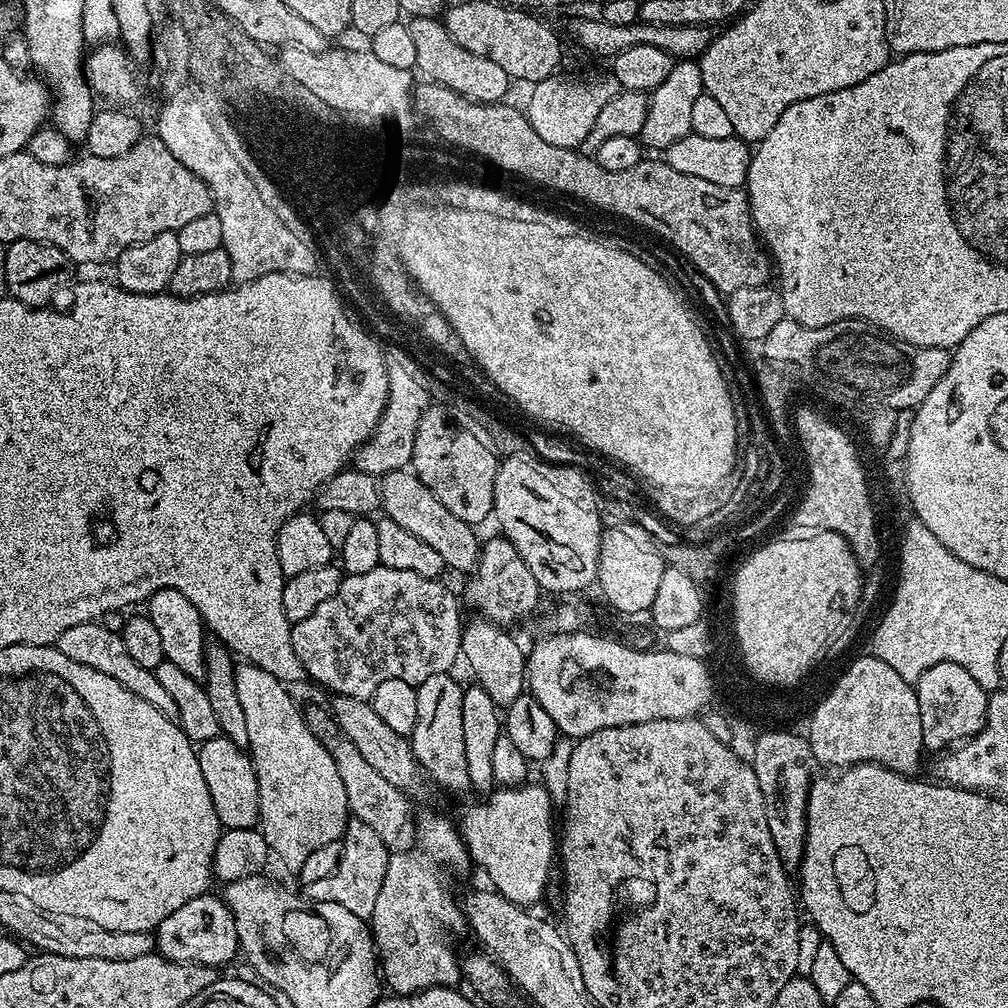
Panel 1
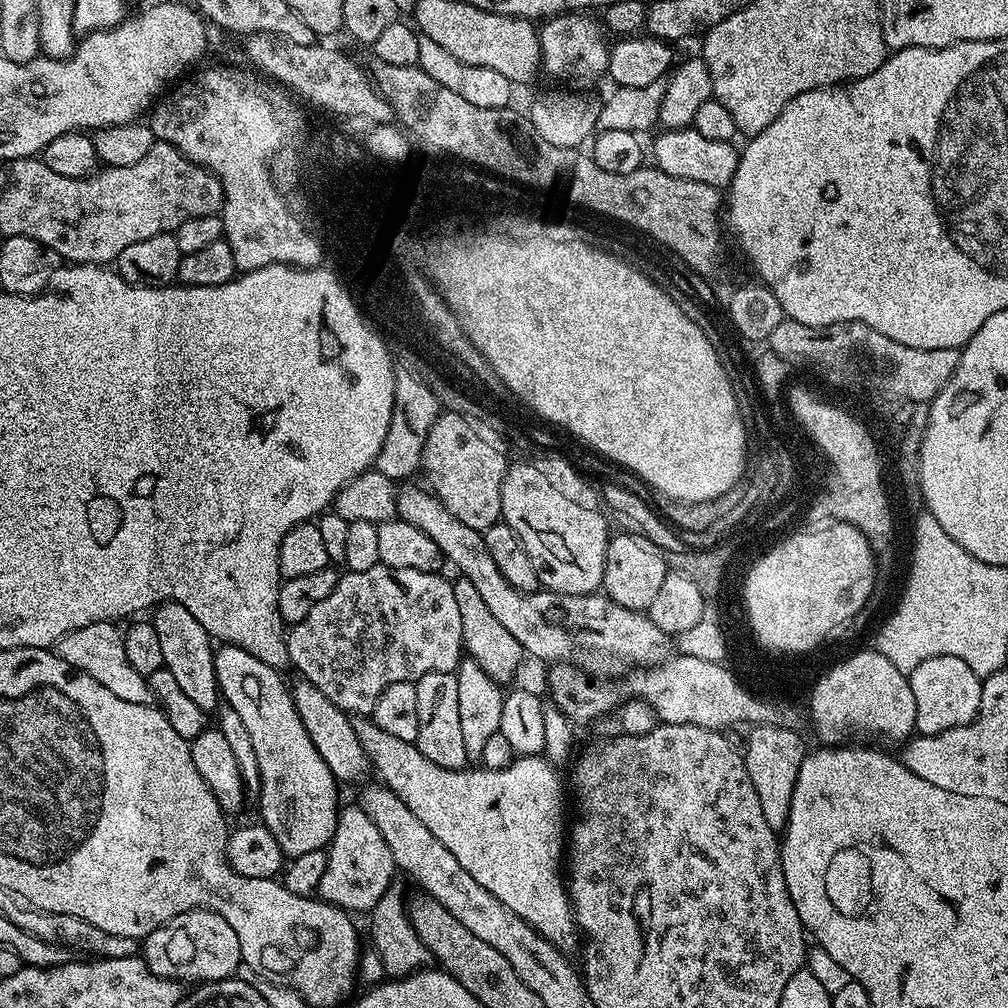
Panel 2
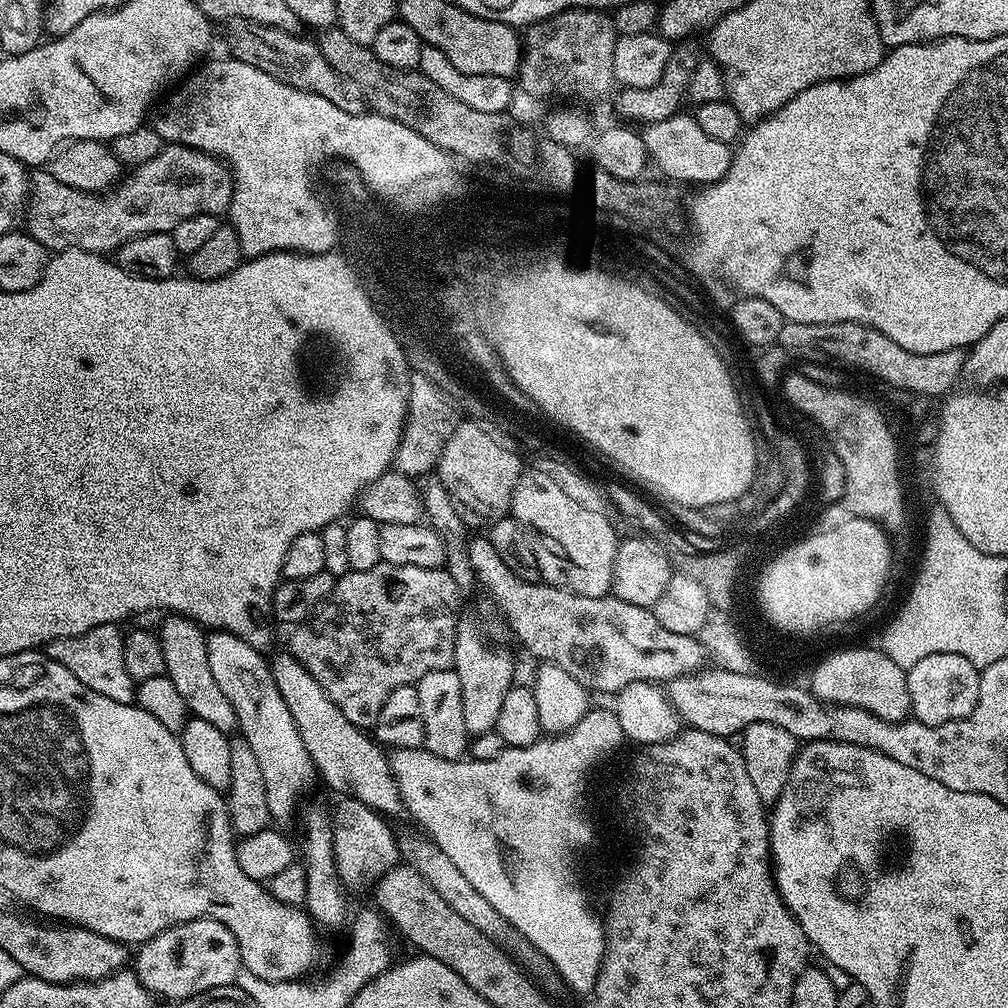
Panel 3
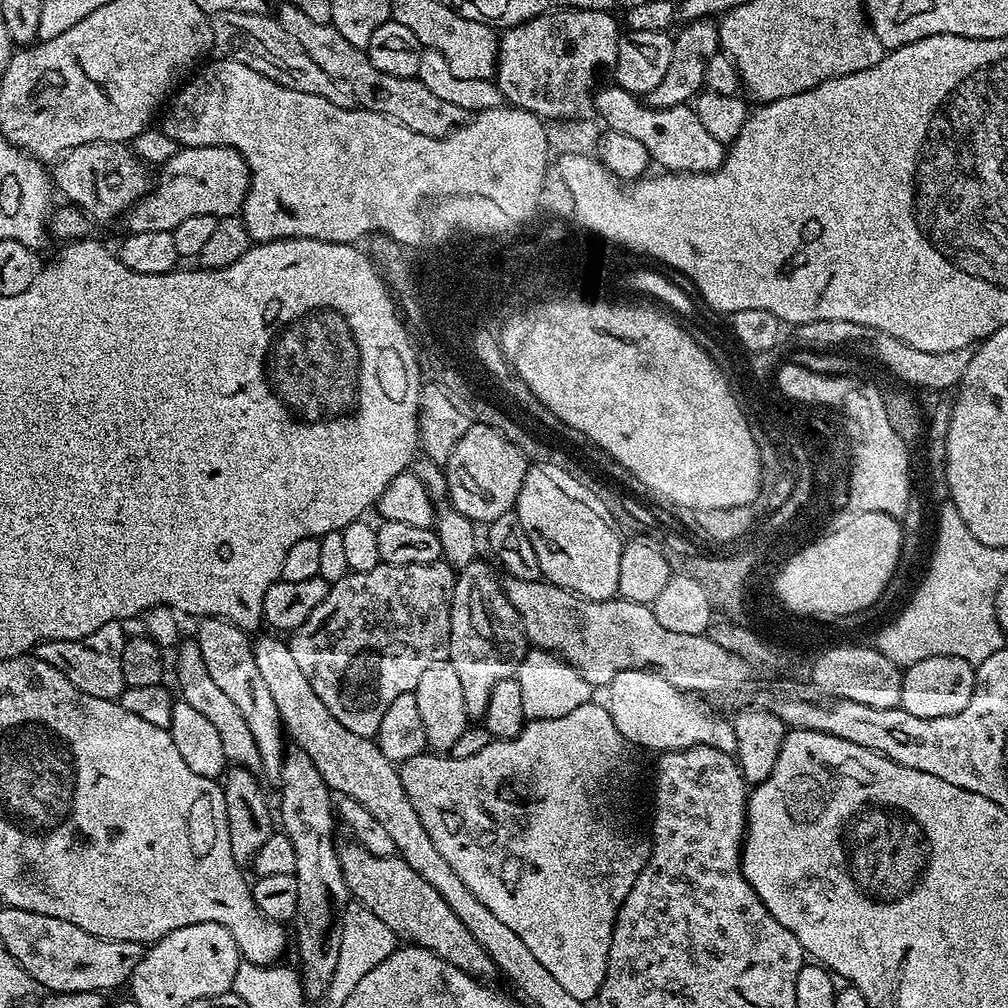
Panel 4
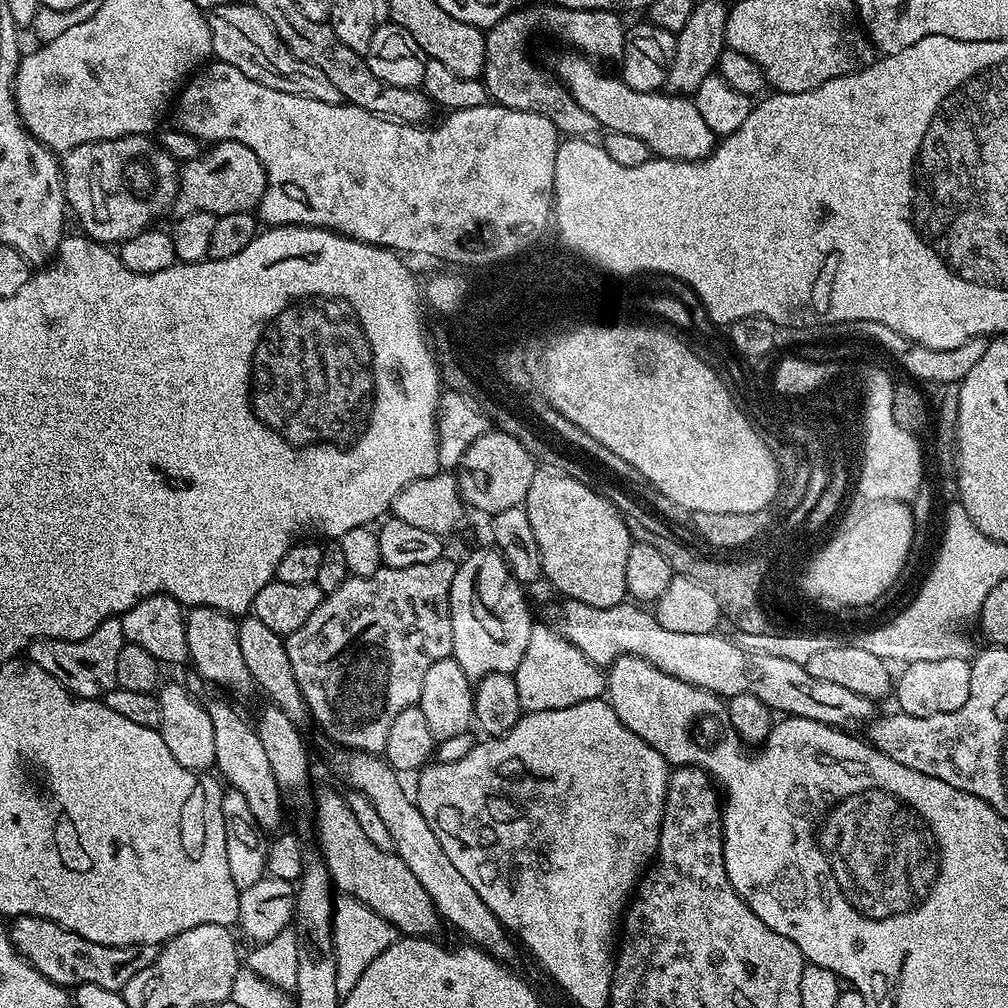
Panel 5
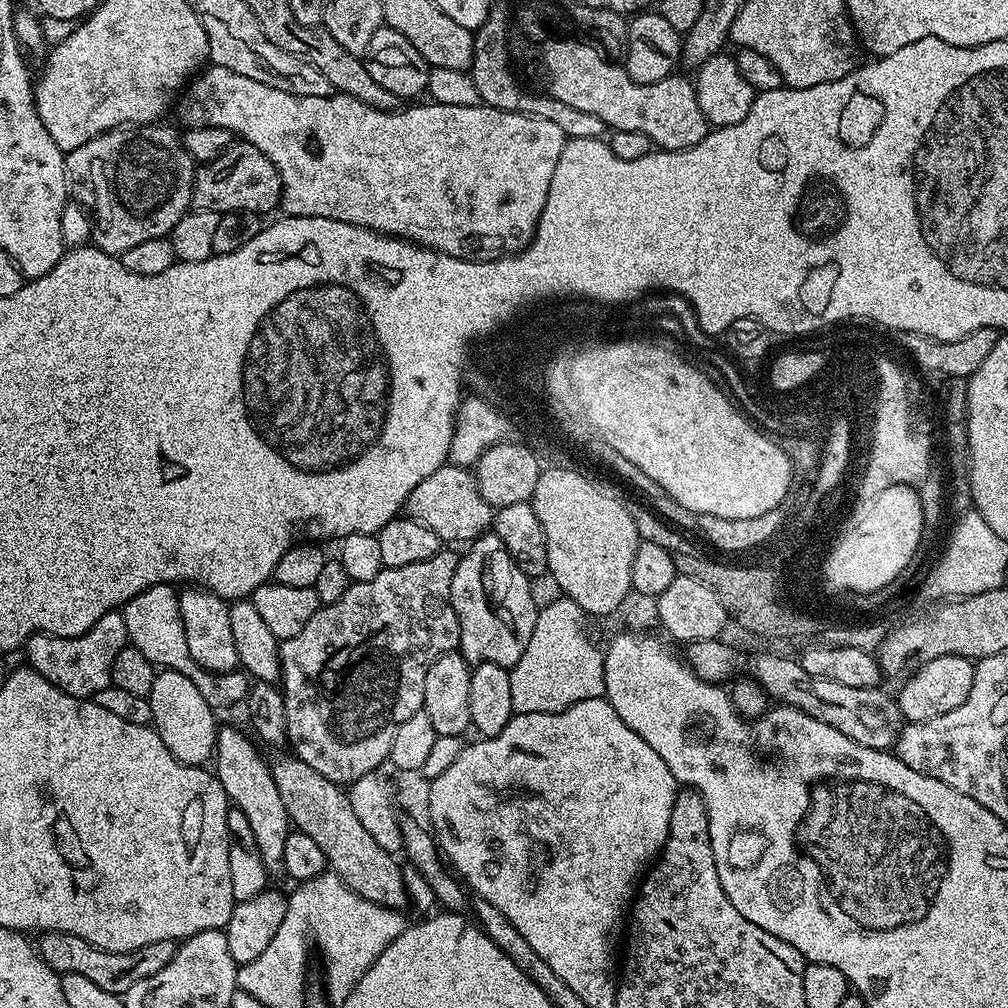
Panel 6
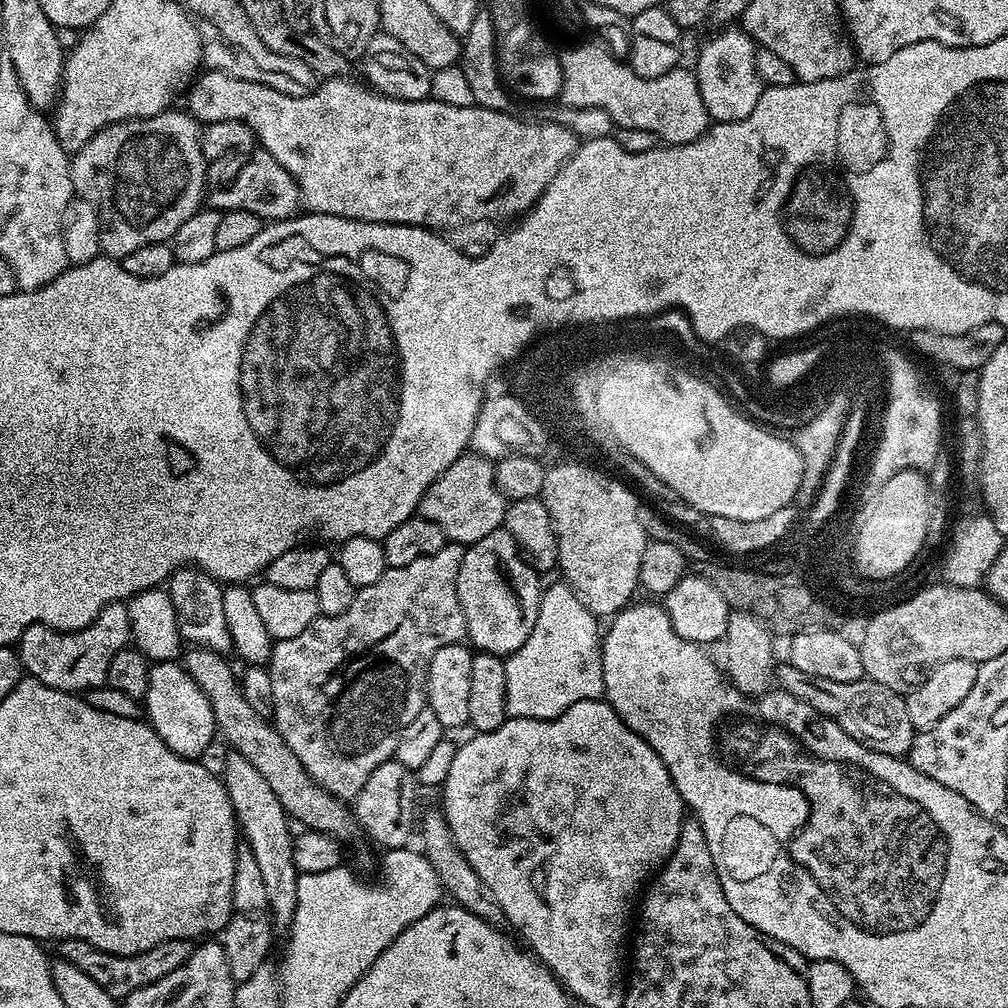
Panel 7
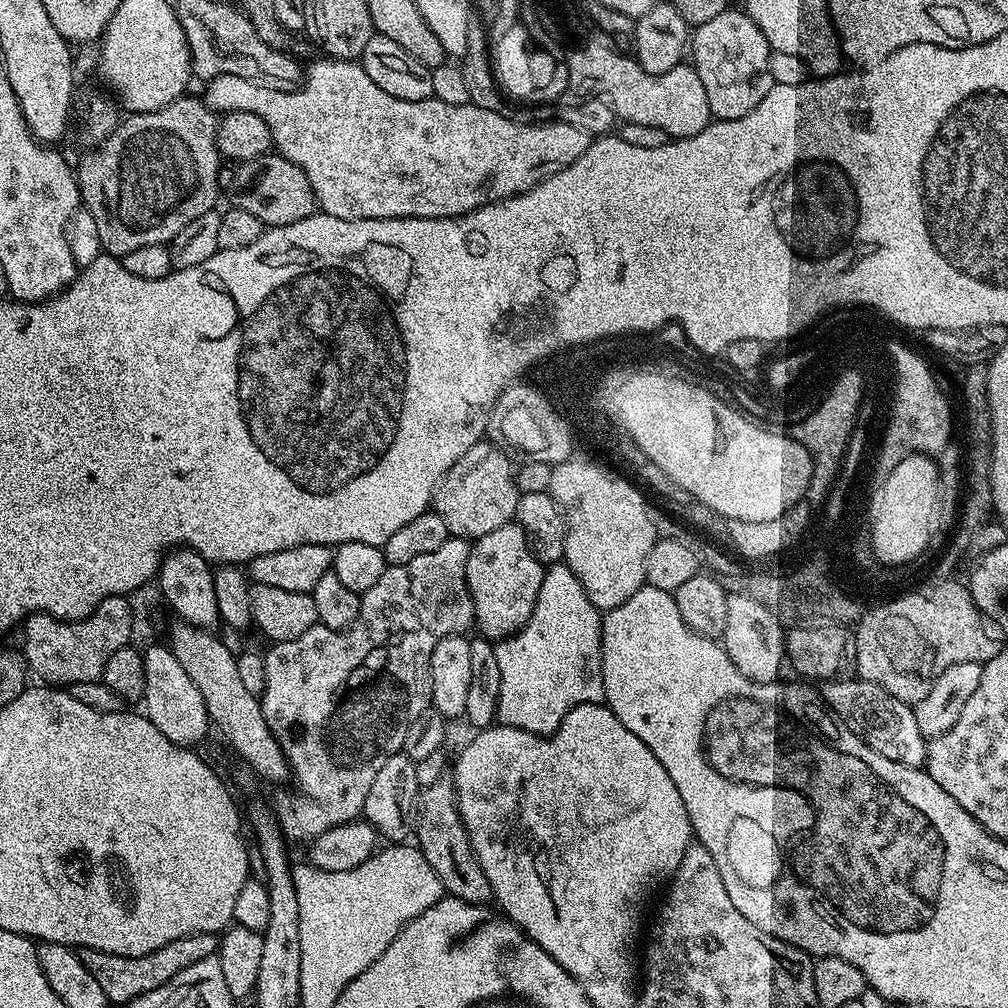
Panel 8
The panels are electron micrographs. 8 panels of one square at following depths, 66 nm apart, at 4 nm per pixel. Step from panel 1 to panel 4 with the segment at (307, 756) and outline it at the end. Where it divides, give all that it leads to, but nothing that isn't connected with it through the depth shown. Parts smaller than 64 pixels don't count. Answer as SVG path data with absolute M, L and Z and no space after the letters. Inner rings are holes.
M209 616L199 621L200 629L194 633L198 650L202 650L202 659L206 662L206 670L210 678L234 701L234 706L242 710L242 718L246 718L246 726L250 726L250 734L254 734L254 742L258 742L260 768L272 778L279 777L280 768L284 764L286 751L286 733L280 722L278 706L274 706L274 698L266 687L266 681L254 662L254 650L249 633L231 624L229 620L219 620Z

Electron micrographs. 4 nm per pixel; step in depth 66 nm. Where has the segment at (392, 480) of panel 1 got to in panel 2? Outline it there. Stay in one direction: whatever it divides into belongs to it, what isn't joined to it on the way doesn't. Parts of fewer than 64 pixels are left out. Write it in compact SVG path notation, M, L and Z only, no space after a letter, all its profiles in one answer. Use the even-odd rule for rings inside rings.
M401 487L396 493L396 515L438 542L445 561L453 564L459 575L474 582L487 609L510 630L529 657L575 664L590 674L604 666L608 671L605 673L610 674L613 668L653 668L673 655L673 637L658 630L644 612L626 610L626 606L618 606L618 602L606 595L583 596L547 590L520 592L510 586L486 546L483 531L466 526L466 522L458 522L427 487Z

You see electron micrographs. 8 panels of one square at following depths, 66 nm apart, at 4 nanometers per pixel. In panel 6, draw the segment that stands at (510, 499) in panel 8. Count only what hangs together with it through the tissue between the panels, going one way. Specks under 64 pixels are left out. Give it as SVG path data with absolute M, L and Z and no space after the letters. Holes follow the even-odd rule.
M445 462L441 468L434 470L434 474L430 474L430 478L422 478L422 482L418 482L408 495L406 512L412 519L422 522L422 526L430 526L441 542L471 542L477 536L485 535L491 529L494 515L492 505L482 498L478 490L475 475L451 462Z

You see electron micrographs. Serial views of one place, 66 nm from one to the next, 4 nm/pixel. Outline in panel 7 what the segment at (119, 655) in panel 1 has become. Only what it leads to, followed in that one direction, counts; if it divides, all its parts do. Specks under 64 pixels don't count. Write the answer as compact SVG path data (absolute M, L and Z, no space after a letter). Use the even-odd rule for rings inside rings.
M117 602L106 606L90 626L77 632L59 632L45 624L31 624L18 641L20 667L31 679L54 690L83 694L92 688L103 688L108 682L110 661L118 650L129 647L132 630L128 605Z

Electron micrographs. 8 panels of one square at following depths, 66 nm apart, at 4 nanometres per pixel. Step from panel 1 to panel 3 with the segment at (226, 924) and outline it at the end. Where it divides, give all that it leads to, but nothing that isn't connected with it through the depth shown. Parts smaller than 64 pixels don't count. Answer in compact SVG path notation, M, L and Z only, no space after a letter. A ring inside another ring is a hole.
M191 920L162 930L154 938L144 941L134 952L134 971L142 986L153 997L179 1002L194 994L214 990L218 986L235 984L242 961L240 947L217 920Z

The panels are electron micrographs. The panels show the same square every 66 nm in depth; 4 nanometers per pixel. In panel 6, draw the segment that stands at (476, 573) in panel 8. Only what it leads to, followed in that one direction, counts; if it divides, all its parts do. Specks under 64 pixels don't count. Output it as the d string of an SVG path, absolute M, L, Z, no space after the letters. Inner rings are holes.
M495 534L477 536L467 545L468 553L463 553L458 562L458 570L454 570L454 582L450 586L450 598L454 606L454 614L458 614L460 623L459 653L469 665L494 662L498 666L511 670L522 658L526 646L530 643L530 634L534 634L534 622L538 611L536 596L532 593L533 581L520 569L518 562L510 558L510 550L502 543L502 538Z

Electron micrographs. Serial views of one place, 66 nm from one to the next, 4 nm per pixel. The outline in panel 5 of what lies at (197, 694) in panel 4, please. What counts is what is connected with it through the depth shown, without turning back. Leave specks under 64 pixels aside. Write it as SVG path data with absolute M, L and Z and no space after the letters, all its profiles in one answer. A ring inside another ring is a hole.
M207 701L206 707L210 714L210 723L214 726L215 771L222 777L225 785L242 793L246 802L250 802L250 810L254 810L258 826L265 833L275 833L281 827L280 819L283 818L285 809L282 807L278 782L274 782L274 770L270 770L270 758L266 758L266 750L262 746L262 738L258 738L255 727L249 721L247 724L226 701Z

